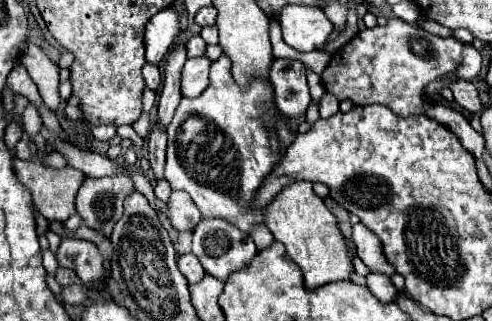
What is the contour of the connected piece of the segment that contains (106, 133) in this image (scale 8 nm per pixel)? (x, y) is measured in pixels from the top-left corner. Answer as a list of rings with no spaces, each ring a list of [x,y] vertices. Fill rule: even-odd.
[[[108,123],[108,125],[94,125],[92,127],[92,135],[100,141],[110,141],[116,135],[116,125]]]

